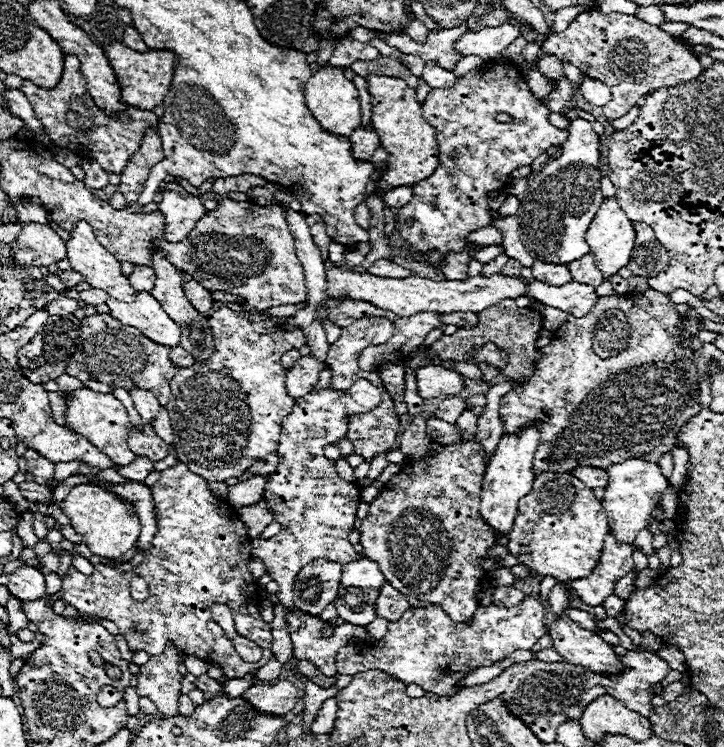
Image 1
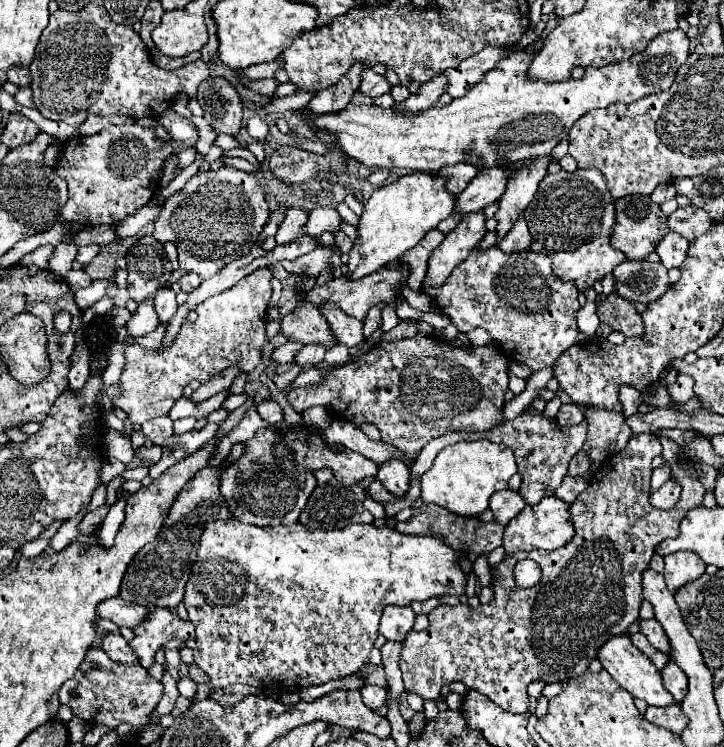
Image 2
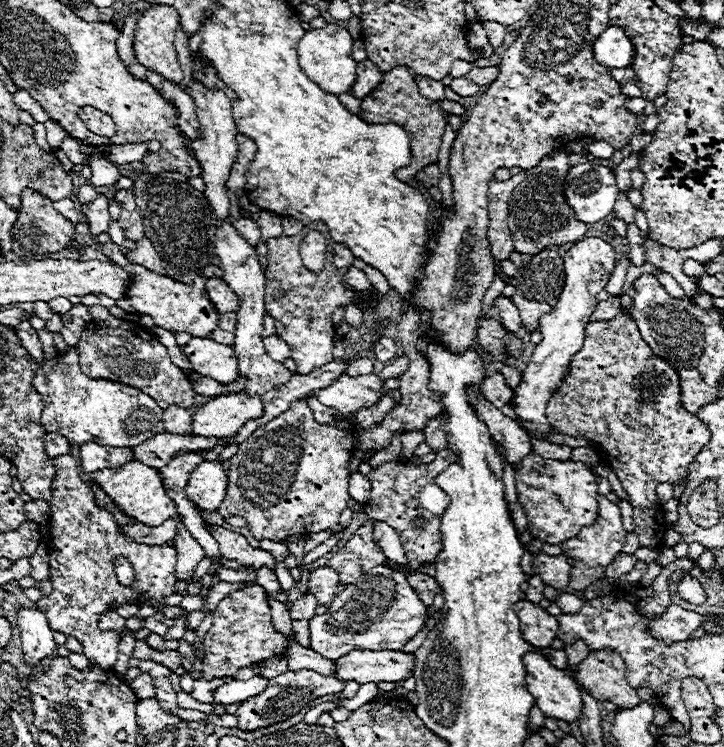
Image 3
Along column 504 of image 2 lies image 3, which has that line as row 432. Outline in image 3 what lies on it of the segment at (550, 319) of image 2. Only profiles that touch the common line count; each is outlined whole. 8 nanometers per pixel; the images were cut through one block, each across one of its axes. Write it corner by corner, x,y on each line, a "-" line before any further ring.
304,400
292,402
290,410
266,426
260,426
246,442
238,444
238,452
230,458
228,492
216,512
222,518
246,518
246,530
256,540
268,538
272,542
284,542
298,534
306,536
322,530
338,532
340,512
350,500
348,464
356,438
344,430
350,428
316,422

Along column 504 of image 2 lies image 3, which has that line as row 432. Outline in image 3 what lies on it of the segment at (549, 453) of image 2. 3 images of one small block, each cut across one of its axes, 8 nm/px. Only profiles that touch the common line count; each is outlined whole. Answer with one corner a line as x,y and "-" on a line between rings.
438,414
436,418
432,418
426,424
426,428
422,430
422,434
424,434
424,442
432,448
432,452
448,448
446,434
444,434
444,416
442,414

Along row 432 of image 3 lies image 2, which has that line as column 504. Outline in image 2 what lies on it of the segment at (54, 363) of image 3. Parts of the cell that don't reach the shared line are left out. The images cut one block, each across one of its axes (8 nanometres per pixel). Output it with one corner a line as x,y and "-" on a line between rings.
670,30
658,34
650,46
642,54
634,54
624,62
614,62
604,68
588,68
582,80
570,78
568,82
532,82
526,76
528,64
532,62
534,54
528,50
512,50
496,70
484,74
484,78
462,98
453,99
448,106
436,106
424,110
420,114
408,114
396,108
380,108
380,106
364,106
364,104
348,104
340,112
322,114
316,118
308,116
308,110
300,110
302,118
308,126
318,132
324,130
332,136
332,144
340,148
346,156
358,160
364,166
374,168
408,168
408,170
440,170
442,166
454,166
466,160
466,150
472,150
476,156
484,160
484,166
494,166
496,160
508,158
512,162
528,160
540,154
550,154
550,150
568,138
568,130
572,124
586,112
594,108
608,108
614,102
630,104
642,96
656,94
668,90
676,70
688,58
688,36
686,32

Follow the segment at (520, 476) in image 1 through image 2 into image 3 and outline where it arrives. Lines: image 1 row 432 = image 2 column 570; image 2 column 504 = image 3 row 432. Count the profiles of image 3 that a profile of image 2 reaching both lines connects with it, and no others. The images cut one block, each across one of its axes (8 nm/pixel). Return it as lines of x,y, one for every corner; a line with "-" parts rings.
592,236
592,238
578,240
562,258
564,258
564,274
566,274
562,294
558,298
556,308
550,314
544,314
540,318
542,342
534,348
528,364
522,372
522,380
520,380
520,386
514,390
512,404
514,404
516,416
520,416
520,420
522,420
522,428
528,434
532,434
534,438
548,440
548,442
562,442
562,446
570,446
570,448
578,448
578,446
594,448
594,444
590,444
586,440
552,434
550,432
552,426
546,418
546,404
548,404
550,396
558,390
558,386
562,384
572,356
582,348
584,330
586,330
586,324
590,322
590,314
594,312
594,306
596,306
596,294
600,290
604,290
606,282
612,276
612,270
616,268
616,248
610,242
606,242
604,238

